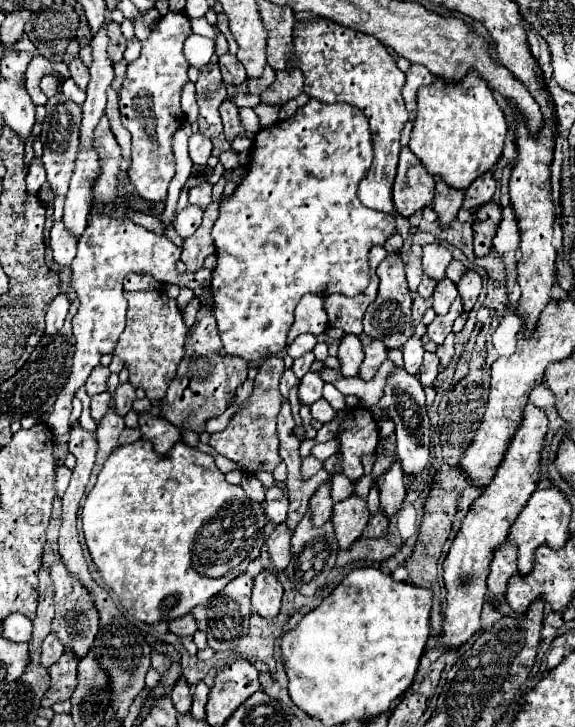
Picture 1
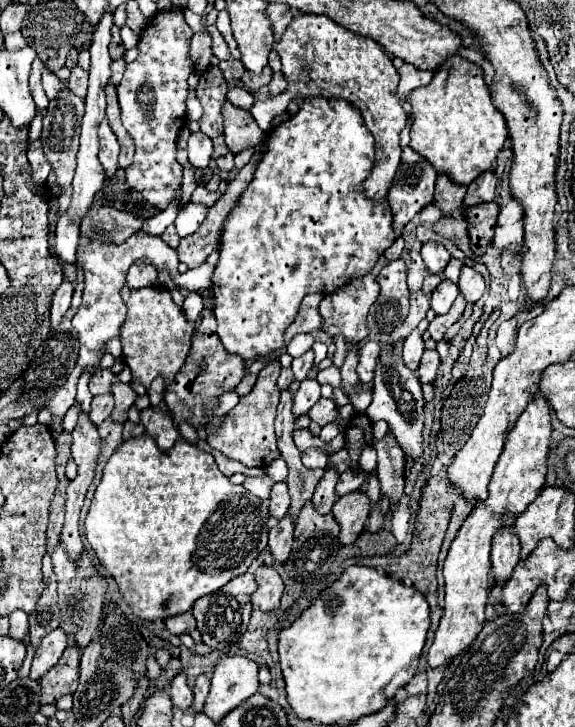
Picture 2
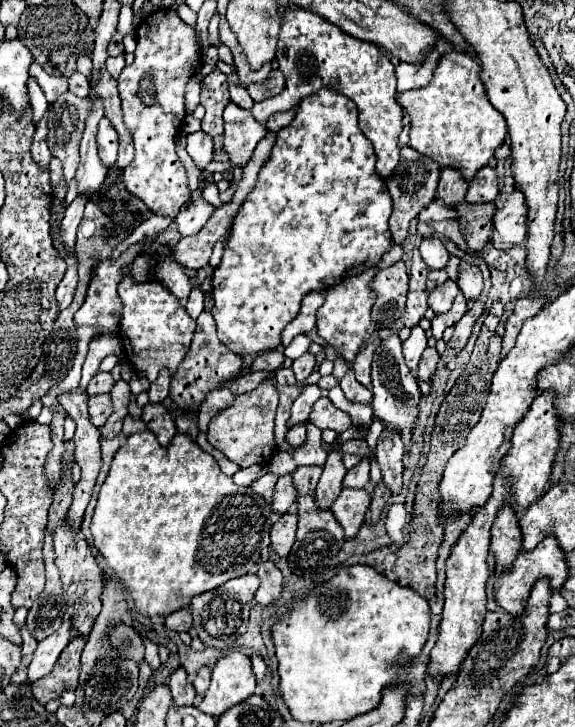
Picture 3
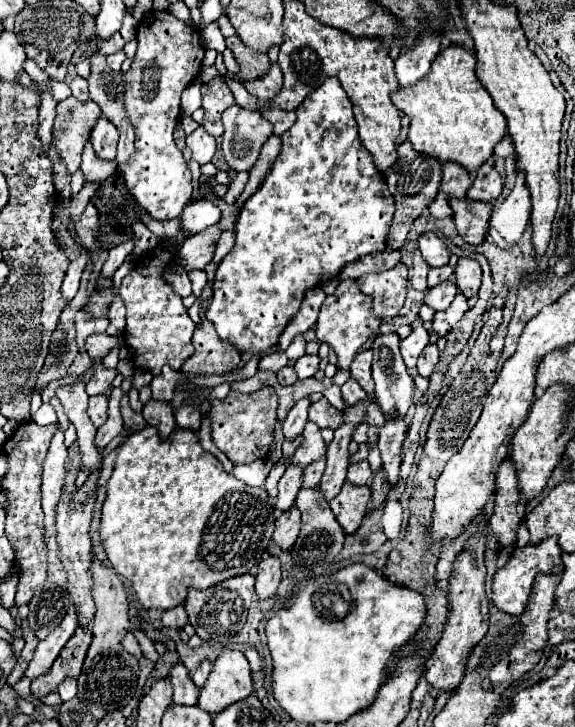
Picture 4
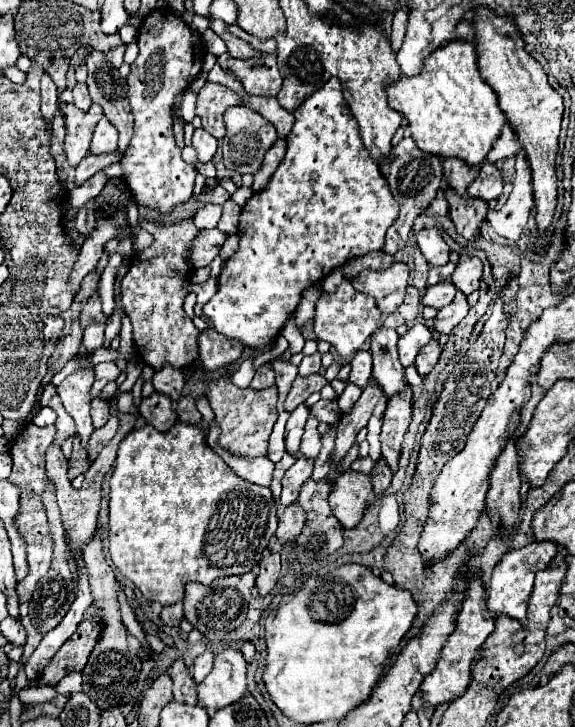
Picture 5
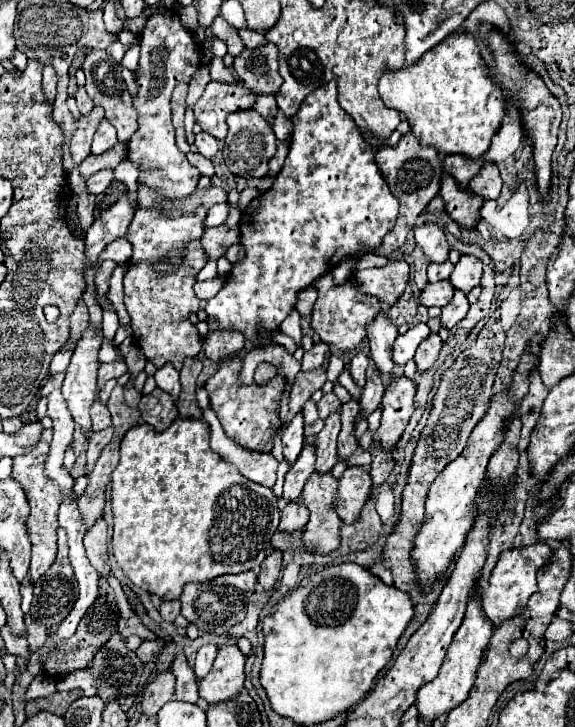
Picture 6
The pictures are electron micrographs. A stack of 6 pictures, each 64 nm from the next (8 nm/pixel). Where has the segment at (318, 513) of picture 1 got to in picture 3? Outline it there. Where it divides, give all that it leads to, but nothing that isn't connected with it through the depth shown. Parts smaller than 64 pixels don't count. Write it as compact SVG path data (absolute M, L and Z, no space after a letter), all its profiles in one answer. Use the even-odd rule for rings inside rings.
M340 440L332 444L332 450L328 452L328 460L324 464L324 472L322 472L318 488L316 488L316 500L318 500L320 508L330 508L342 490L342 480L346 476L346 468L342 464L342 452L338 450L338 446L340 446Z

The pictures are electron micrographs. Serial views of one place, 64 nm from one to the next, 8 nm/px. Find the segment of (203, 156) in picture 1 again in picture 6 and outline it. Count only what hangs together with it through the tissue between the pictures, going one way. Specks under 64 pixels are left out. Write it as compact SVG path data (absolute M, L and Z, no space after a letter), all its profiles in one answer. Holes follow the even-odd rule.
M200 132L196 134L196 148L204 158L214 158L214 154L218 152L218 140L214 136L210 136L208 132Z

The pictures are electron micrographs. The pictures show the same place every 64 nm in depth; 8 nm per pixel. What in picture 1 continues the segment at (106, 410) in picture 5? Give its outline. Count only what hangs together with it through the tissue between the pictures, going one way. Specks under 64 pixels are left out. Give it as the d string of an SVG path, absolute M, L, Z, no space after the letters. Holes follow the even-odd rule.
M102 392L102 394L96 394L92 398L92 418L94 422L98 424L102 420L102 416L112 408L112 396L108 392Z

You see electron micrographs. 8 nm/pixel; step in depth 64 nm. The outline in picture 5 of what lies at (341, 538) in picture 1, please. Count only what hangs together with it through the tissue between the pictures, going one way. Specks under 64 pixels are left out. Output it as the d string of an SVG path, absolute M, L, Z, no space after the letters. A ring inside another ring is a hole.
M346 470L338 476L334 486L330 492L330 508L344 528L354 528L362 520L372 496L370 476Z

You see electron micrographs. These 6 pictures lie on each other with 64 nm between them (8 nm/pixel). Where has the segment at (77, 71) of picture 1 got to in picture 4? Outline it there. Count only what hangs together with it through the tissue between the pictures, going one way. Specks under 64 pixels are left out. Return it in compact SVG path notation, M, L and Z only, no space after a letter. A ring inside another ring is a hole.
M74 78L74 82L70 84L72 88L72 96L78 100L78 102L88 102L90 96L88 96L88 82L84 78Z

